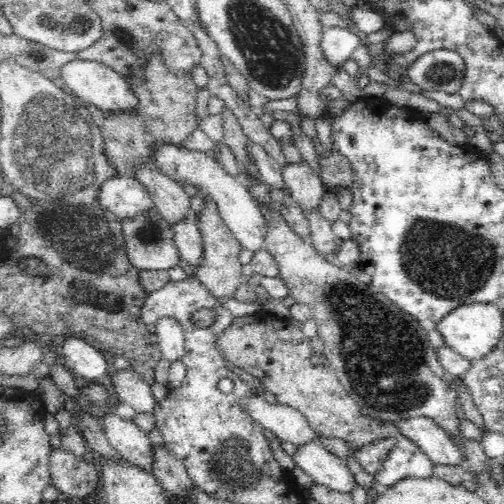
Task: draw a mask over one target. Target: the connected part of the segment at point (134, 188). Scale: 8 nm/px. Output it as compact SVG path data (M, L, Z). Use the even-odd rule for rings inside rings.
M117 174L108 180L102 181L102 184L99 185L95 202L102 208L110 211L114 216L123 220L142 213L147 213L152 207L154 207L150 193L136 176L120 177Z

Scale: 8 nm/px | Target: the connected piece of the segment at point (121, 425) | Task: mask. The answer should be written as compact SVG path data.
M116 414L104 416L101 420L109 444L118 454L128 463L152 474L156 456L148 434L133 420L124 420Z

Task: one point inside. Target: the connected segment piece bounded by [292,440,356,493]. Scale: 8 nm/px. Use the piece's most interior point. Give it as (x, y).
(325, 468)

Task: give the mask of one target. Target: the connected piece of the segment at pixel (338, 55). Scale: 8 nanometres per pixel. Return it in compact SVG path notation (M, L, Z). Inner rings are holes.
M328 26L323 28L321 34L321 47L330 64L338 67L350 59L350 55L361 44L359 34L350 32L349 29L339 26Z

